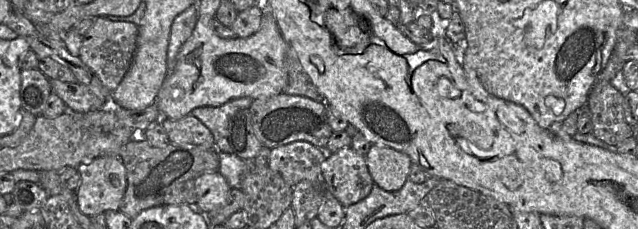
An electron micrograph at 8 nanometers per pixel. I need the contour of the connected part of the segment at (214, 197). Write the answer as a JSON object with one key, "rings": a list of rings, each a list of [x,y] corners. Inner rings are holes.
{"rings":[[[219,172],[205,173],[195,180],[196,208],[209,213],[223,206],[230,192],[230,185]]]}

